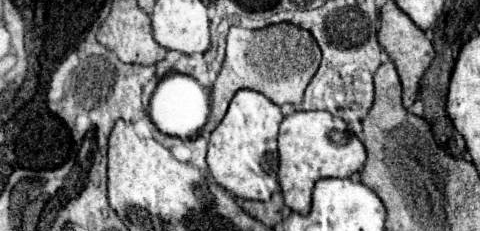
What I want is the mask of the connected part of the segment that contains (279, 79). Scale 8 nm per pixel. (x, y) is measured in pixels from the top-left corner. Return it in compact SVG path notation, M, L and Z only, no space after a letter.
M292 23L268 25L264 29L244 29L244 27L230 27L226 37L226 59L218 73L218 79L212 87L212 103L210 115L204 125L204 131L210 133L226 115L226 109L240 89L254 89L266 95L272 103L292 103L300 105L304 99L304 89L318 71L320 65L320 47L314 37Z

